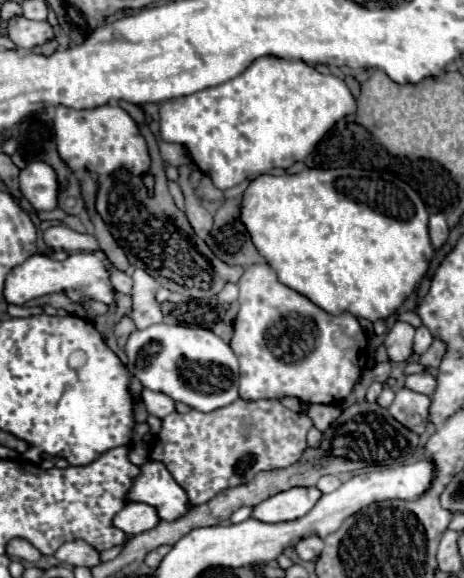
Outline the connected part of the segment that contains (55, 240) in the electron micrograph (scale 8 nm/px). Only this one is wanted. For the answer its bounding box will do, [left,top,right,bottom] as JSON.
[43,225,99,253]

